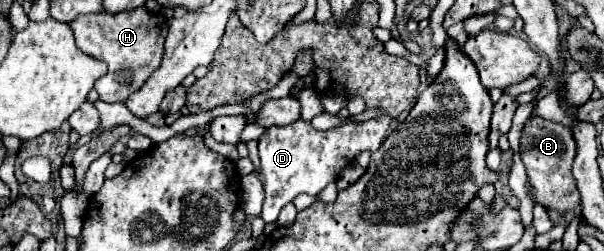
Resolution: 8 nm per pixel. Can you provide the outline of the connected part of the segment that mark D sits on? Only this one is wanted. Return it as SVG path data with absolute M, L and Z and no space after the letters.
M379 118L369 122L345 122L339 128L319 132L311 122L297 120L287 126L271 126L259 138L261 170L257 172L265 188L265 204L261 218L269 224L275 222L281 208L293 202L299 194L317 196L329 182L333 182L343 168L355 162L363 150L375 152L387 136L387 128L393 118Z

